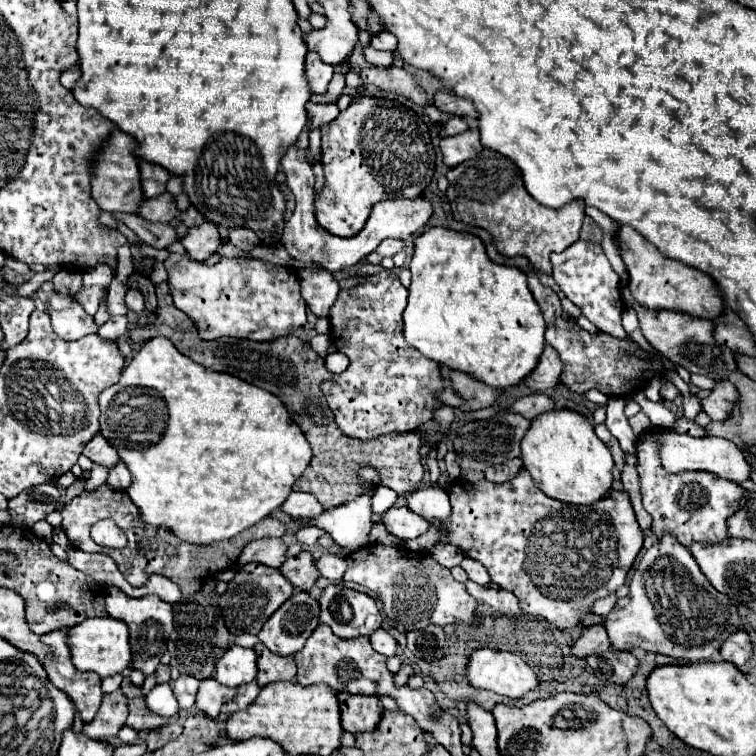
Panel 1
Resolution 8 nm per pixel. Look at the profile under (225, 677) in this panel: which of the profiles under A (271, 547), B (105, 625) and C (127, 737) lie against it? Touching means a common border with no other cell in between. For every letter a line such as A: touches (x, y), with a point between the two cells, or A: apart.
A: apart
B: apart
C: apart

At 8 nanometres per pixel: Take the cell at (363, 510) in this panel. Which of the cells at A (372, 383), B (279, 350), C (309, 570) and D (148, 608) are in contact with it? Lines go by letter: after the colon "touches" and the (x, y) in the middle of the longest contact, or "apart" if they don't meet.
A: apart
B: touches (360, 485)
C: apart
D: apart

